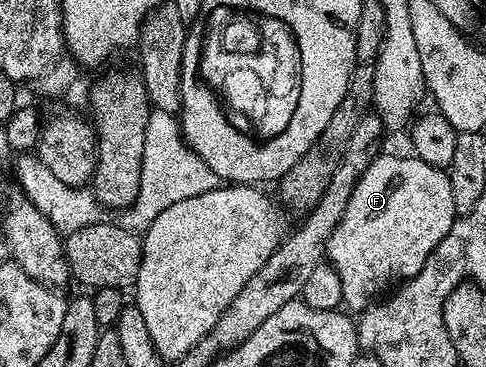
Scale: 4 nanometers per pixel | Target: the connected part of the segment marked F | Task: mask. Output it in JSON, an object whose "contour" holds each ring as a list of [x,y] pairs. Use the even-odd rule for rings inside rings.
{"contour":[[[380,154],[373,162],[369,162],[369,166],[353,186],[349,204],[345,206],[327,243],[326,259],[337,270],[337,278],[341,278],[343,304],[355,314],[363,312],[380,295],[378,292],[386,284],[395,286],[400,281],[416,276],[421,266],[425,266],[425,258],[433,254],[437,242],[441,242],[441,238],[449,234],[449,226],[453,226],[457,215],[453,206],[453,186],[447,172],[429,166],[429,162],[421,162],[414,154],[406,155]]]}

